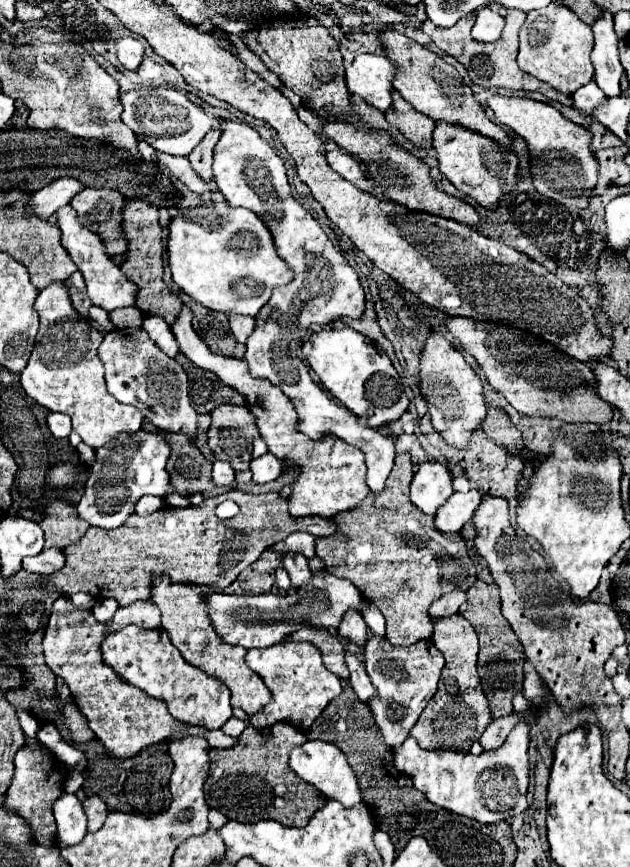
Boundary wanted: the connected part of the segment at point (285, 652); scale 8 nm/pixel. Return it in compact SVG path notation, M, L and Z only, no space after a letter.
M277 643L273 647L265 649L249 649L245 655L245 663L251 671L255 671L269 691L273 693L273 701L257 713L257 717L249 717L249 721L241 721L237 717L231 717L221 731L231 737L239 737L239 733L251 725L255 729L265 729L265 725L273 725L277 721L287 721L299 731L307 731L313 721L319 717L319 713L327 707L327 703L341 693L339 677L329 673L321 661L321 653L309 645L309 643Z

